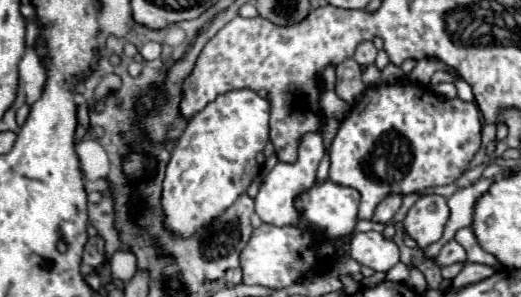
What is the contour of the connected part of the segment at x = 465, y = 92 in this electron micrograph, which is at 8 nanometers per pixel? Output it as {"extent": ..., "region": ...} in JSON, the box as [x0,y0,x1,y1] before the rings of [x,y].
{"extent":[450,70,473,102],"region":[[[450,70],[452,76],[454,77],[454,83],[457,89],[457,97],[461,98],[461,100],[465,100],[465,102],[471,102],[473,100],[473,92],[471,86],[463,78],[459,77],[455,70]]]}

